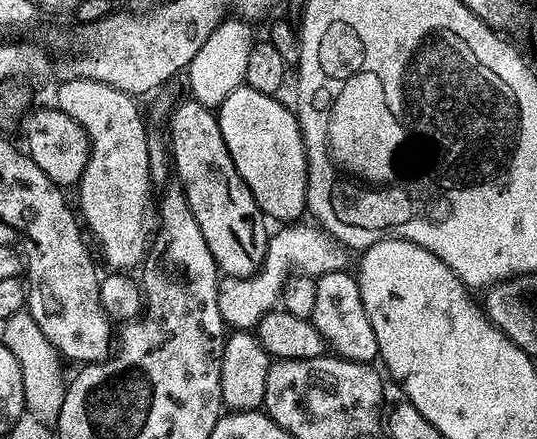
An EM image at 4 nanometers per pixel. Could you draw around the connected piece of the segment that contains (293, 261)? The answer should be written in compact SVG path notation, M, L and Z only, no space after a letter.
M304 221L281 226L280 232L268 240L264 263L256 275L245 279L221 278L218 289L218 309L225 324L237 331L252 331L261 317L277 310L281 302L284 287L293 273L319 277L326 273L345 270L349 265L349 248L338 242L330 232L319 225L307 227Z

